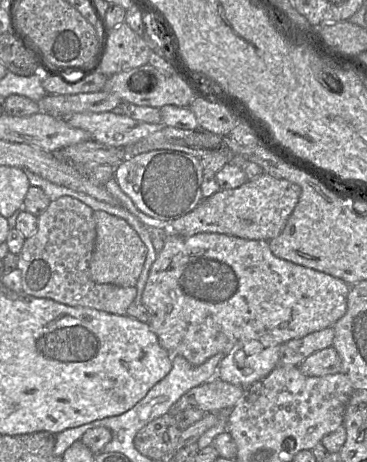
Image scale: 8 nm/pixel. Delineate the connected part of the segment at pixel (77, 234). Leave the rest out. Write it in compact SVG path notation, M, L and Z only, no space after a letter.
M62 196L51 201L47 209L37 218L37 231L24 240L18 254L17 269L21 271L21 291L36 298L49 298L67 306L88 307L116 315L125 315L136 297L136 287L98 284L94 283L90 276L89 264L96 239L94 210L76 198Z

